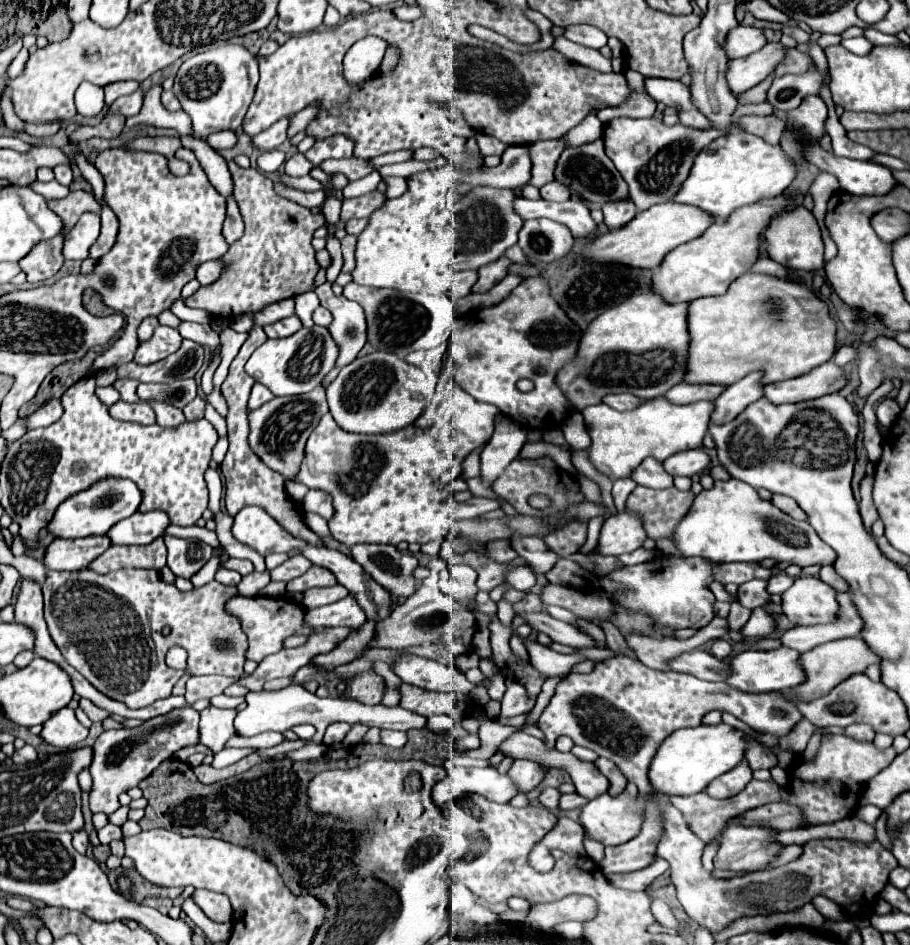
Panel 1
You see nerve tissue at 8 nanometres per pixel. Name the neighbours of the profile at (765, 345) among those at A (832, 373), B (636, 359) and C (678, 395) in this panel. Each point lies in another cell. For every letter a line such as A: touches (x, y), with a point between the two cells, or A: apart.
A: touches (798, 375)
B: touches (688, 342)
C: touches (704, 383)

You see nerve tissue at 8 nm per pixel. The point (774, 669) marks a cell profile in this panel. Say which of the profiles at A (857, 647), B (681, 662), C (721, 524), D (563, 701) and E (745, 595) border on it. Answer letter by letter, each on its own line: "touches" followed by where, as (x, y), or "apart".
A: touches (803, 675)
B: touches (728, 670)
C: apart
D: touches (748, 691)
E: apart

